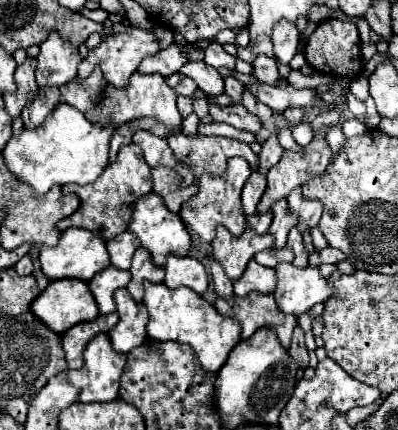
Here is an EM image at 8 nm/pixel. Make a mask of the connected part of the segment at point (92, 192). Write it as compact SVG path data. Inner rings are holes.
M134 143L124 145L118 151L118 157L114 163L110 163L106 167L106 171L90 185L66 185L62 187L62 191L74 193L82 199L82 205L76 213L72 213L70 217L58 221L58 229L64 231L66 227L84 227L96 233L102 233L102 237L106 241L110 241L112 237L120 235L122 231L128 229L130 223L130 205L136 203L140 197L152 193L152 177L150 177L150 167L146 165L144 157L142 157L142 149Z

